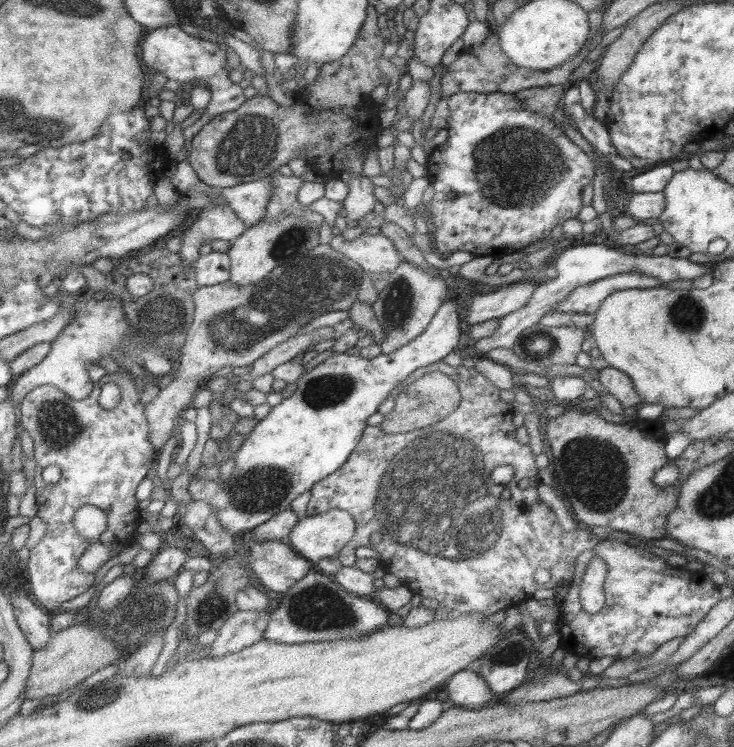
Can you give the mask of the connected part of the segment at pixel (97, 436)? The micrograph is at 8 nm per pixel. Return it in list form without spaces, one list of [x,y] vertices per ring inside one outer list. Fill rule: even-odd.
[[[111,372],[105,373],[99,380],[93,383],[92,389],[90,393],[83,399],[83,400],[71,400],[64,392],[61,392],[58,388],[51,386],[49,384],[41,385],[35,388],[32,388],[20,402],[19,408],[17,410],[18,414],[18,422],[19,422],[19,429],[25,429],[27,434],[29,434],[30,439],[32,440],[32,447],[33,447],[33,458],[35,459],[35,475],[34,475],[34,482],[33,486],[35,488],[36,494],[36,516],[41,519],[45,523],[45,534],[41,536],[41,540],[28,550],[28,559],[25,561],[26,568],[24,571],[24,577],[27,582],[26,587],[30,594],[30,597],[34,600],[34,602],[47,613],[47,615],[53,615],[55,613],[60,612],[58,607],[62,602],[69,601],[74,597],[85,593],[93,583],[93,577],[95,572],[83,572],[78,570],[76,567],[76,562],[78,558],[81,556],[81,553],[84,551],[87,546],[90,546],[89,542],[83,540],[77,532],[75,532],[75,528],[73,528],[73,515],[75,515],[75,511],[79,509],[79,507],[83,505],[92,505],[95,506],[97,509],[103,511],[106,515],[105,519],[107,519],[107,524],[105,530],[101,532],[99,536],[99,542],[101,544],[111,544],[112,552],[110,552],[110,558],[117,555],[123,548],[128,547],[130,545],[136,544],[135,535],[137,534],[137,526],[140,523],[140,510],[138,507],[138,502],[134,498],[134,493],[137,485],[141,480],[146,478],[146,474],[151,467],[151,463],[153,463],[153,458],[156,455],[156,450],[154,446],[149,442],[148,439],[148,430],[149,425],[146,423],[147,419],[145,418],[144,413],[144,405],[139,401],[139,392],[135,387],[133,381],[131,381],[131,377],[127,373],[120,373],[118,372]],[[106,382],[114,382],[117,386],[121,389],[121,400],[119,404],[113,408],[113,410],[105,410],[98,405],[98,396],[100,393],[100,386],[105,384]],[[48,465],[55,465],[60,469],[60,479],[56,484],[49,485],[45,484],[41,478],[42,470]]]

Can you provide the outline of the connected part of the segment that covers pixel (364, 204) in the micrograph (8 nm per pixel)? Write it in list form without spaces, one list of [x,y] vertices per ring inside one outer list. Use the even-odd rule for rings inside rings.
[[[350,171],[342,172],[337,178],[348,184],[348,193],[341,201],[345,209],[345,215],[348,220],[360,220],[373,210],[375,197],[373,194],[374,185],[369,177],[361,175],[351,175]]]

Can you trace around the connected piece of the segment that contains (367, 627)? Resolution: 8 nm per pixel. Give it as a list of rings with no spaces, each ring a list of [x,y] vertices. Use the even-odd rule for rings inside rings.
[[[315,568],[309,569],[309,572],[301,580],[293,584],[293,587],[289,588],[284,594],[285,596],[269,610],[269,618],[263,635],[265,640],[281,644],[316,643],[337,639],[353,640],[364,634],[379,630],[388,622],[387,610],[383,610],[371,598],[349,595],[338,586],[332,576],[321,573]]]

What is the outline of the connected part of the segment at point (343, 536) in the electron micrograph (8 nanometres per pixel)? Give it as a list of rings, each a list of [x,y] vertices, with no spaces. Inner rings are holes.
[[[331,509],[300,518],[286,541],[296,553],[315,565],[322,558],[335,557],[349,543],[354,531],[355,522],[347,512]]]

